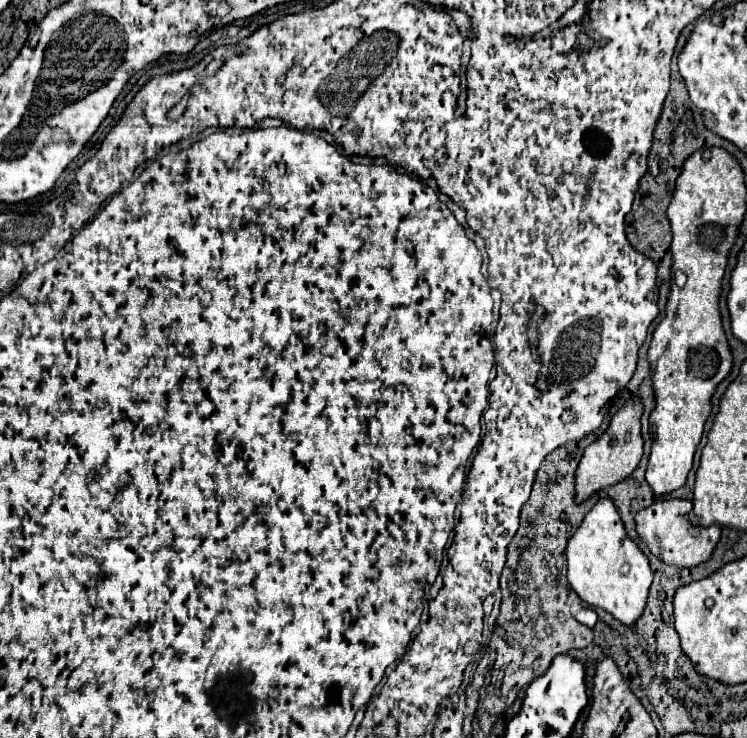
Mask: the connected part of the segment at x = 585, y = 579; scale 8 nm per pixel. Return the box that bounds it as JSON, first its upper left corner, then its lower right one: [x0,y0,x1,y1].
[567,500,653,626]

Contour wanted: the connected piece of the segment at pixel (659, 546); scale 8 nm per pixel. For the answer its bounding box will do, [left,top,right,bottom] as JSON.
[635,500,721,568]

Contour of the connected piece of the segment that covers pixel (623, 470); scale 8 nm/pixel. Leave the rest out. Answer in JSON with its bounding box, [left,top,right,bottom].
[575,400,643,504]

